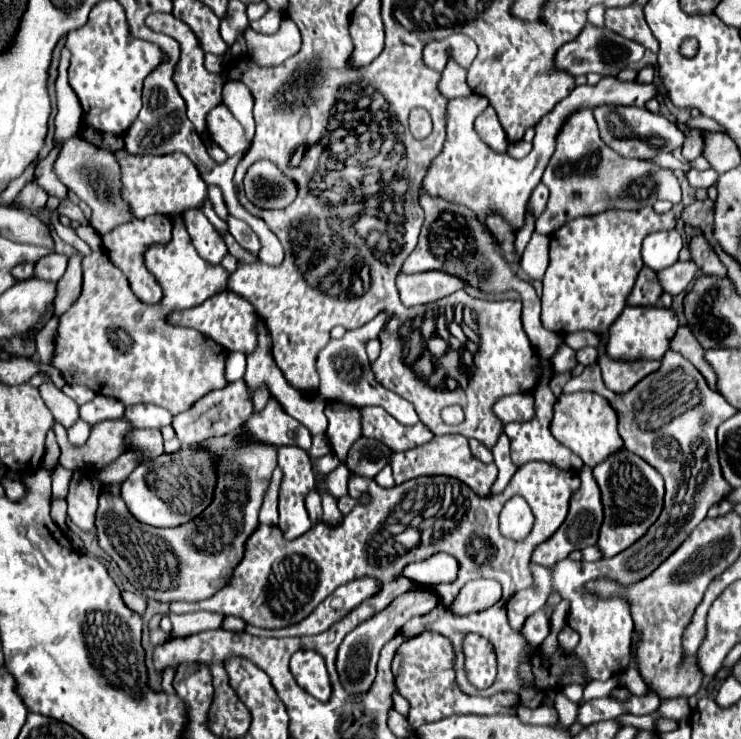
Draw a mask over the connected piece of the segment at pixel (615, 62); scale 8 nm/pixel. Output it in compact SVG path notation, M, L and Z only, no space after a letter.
M586 24L574 42L568 42L562 48L558 48L554 56L554 68L570 76L580 76L590 72L598 72L602 76L616 76L622 68L626 68L632 62L638 62L642 56L644 56L644 48L640 48L640 44L632 40L624 40L614 32L608 32L608 28L596 28L592 24Z

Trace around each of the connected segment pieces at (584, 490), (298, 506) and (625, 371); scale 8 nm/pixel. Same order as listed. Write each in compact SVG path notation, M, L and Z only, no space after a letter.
M584 465L580 470L581 485L570 498L570 510L568 516L564 520L564 524L542 544L538 544L532 552L532 562L542 564L542 566L552 566L558 560L566 558L572 550L582 550L586 546L594 546L596 544L596 536L598 536L598 528L600 528L600 520L602 520L602 504L600 504L600 490L598 484L594 480L592 470Z
M280 446L277 452L277 461L282 474L284 474L282 484L280 484L280 494L278 494L278 512L280 512L278 528L286 540L294 540L294 538L302 536L304 532L308 532L312 526L308 512L304 508L304 498L308 496L308 492L312 492L316 488L314 486L314 472L312 472L308 452L302 448L296 448L296 446Z
M600 356L598 364L600 364L600 370L602 370L602 378L604 378L604 382L606 382L606 386L610 390L628 392L628 388L632 388L644 376L654 372L660 366L660 361L636 360L636 362L620 362L620 360L612 360L608 356Z

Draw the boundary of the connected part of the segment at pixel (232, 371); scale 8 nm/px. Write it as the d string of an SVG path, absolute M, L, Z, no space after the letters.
M228 352L228 360L226 360L228 382L244 378L244 368L246 368L246 356L240 352Z

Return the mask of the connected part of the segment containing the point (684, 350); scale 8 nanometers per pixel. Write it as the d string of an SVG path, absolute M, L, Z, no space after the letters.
M680 326L676 330L674 338L670 340L670 348L674 352L680 352L682 356L686 356L686 360L690 360L702 372L702 376L708 380L710 388L716 390L716 374L712 372L712 368L708 368L708 364L704 360L704 348L700 348L698 340L692 336L688 326Z

